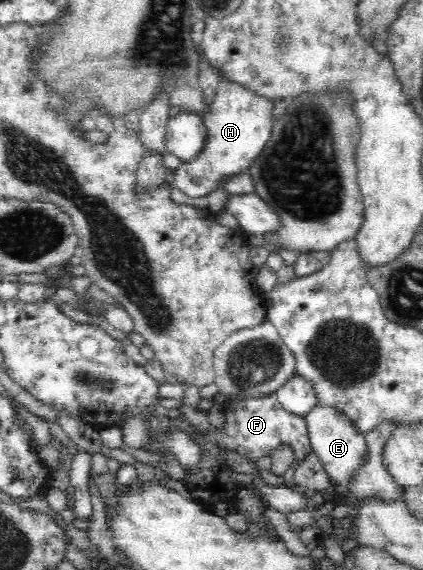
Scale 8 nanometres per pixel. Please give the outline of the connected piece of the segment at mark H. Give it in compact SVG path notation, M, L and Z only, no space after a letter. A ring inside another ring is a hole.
M222 79L210 110L202 117L205 141L201 151L197 151L191 159L181 160L174 170L173 186L189 199L197 199L225 187L228 179L237 174L247 173L248 167L255 163L270 140L274 124L271 112L270 103Z

